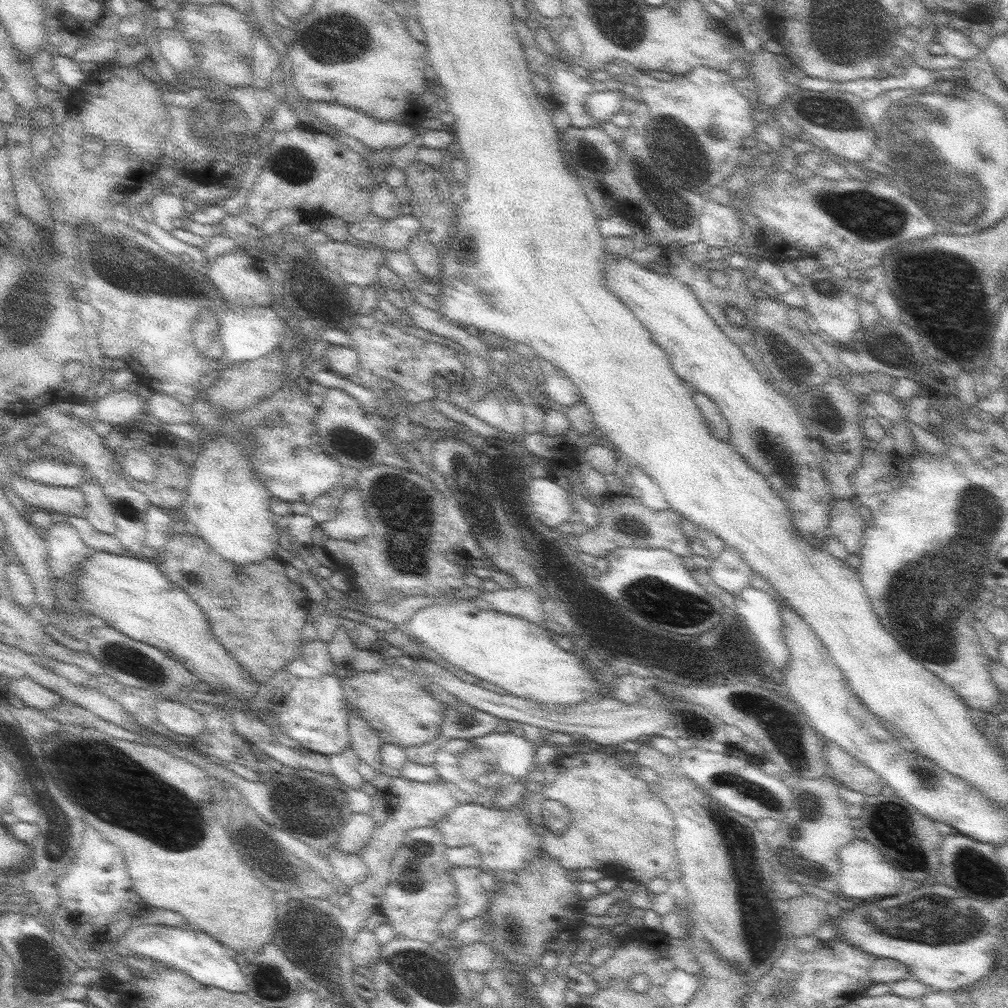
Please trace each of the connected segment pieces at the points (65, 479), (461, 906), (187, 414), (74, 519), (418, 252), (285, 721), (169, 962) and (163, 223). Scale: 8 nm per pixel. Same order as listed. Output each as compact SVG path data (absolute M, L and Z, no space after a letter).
M37 458L27 462L27 466L19 472L19 476L27 480L35 480L41 484L49 486L65 486L65 488L75 488L85 482L85 476L89 472L75 466L71 462L57 462L57 460L47 460L47 458Z
M453 868L453 882L457 886L457 912L461 920L473 920L487 912L491 894L485 892L477 880L481 868Z
M149 392L145 408L149 414L153 414L159 420L161 426L167 426L167 424L193 424L195 426L195 420L193 420L195 412L169 394Z
M51 512L51 520L53 524L59 524L63 520L67 520L79 534L79 538L89 546L91 552L111 552L111 554L125 554L123 544L115 538L115 534L103 534L99 530L95 530L89 520L81 518L81 516L67 516L67 514L59 514L59 512Z
M419 232L411 238L411 242L407 246L407 254L413 258L417 270L425 276L425 280L437 284L435 278L439 278L443 264L439 258L439 250L435 250L435 246L429 242L429 238L423 232Z
M317 638L305 640L299 654L285 664L289 692L279 706L279 730L303 748L331 758L333 754L343 754L351 748L351 736L349 710L343 698L343 680L333 672L327 650L327 644Z
M141 924L137 928L129 928L125 938L119 940L119 954L143 954L157 962L157 966L167 966L171 970L181 970L189 974L195 982L203 986L213 986L227 990L231 994L245 994L247 980L241 966L233 960L235 950L215 942L207 934L199 932L197 928L171 928L161 924Z
M159 192L147 202L145 210L147 210L147 216L153 218L153 222L157 222L157 228L171 234L175 230L173 218L183 218L183 204L185 200L181 196Z

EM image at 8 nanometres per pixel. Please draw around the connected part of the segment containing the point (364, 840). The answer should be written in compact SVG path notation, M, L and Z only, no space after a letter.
M351 814L349 822L343 826L337 844L329 848L337 848L347 854L359 854L371 840L375 830L375 820L371 814Z

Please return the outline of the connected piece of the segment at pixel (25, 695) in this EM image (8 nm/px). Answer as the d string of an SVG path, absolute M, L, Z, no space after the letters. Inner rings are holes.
M25 678L9 680L7 692L9 692L9 696L17 696L19 700L23 700L25 706L37 708L39 712L51 712L53 706L59 706L63 702L55 692L51 692L31 680L25 680Z

